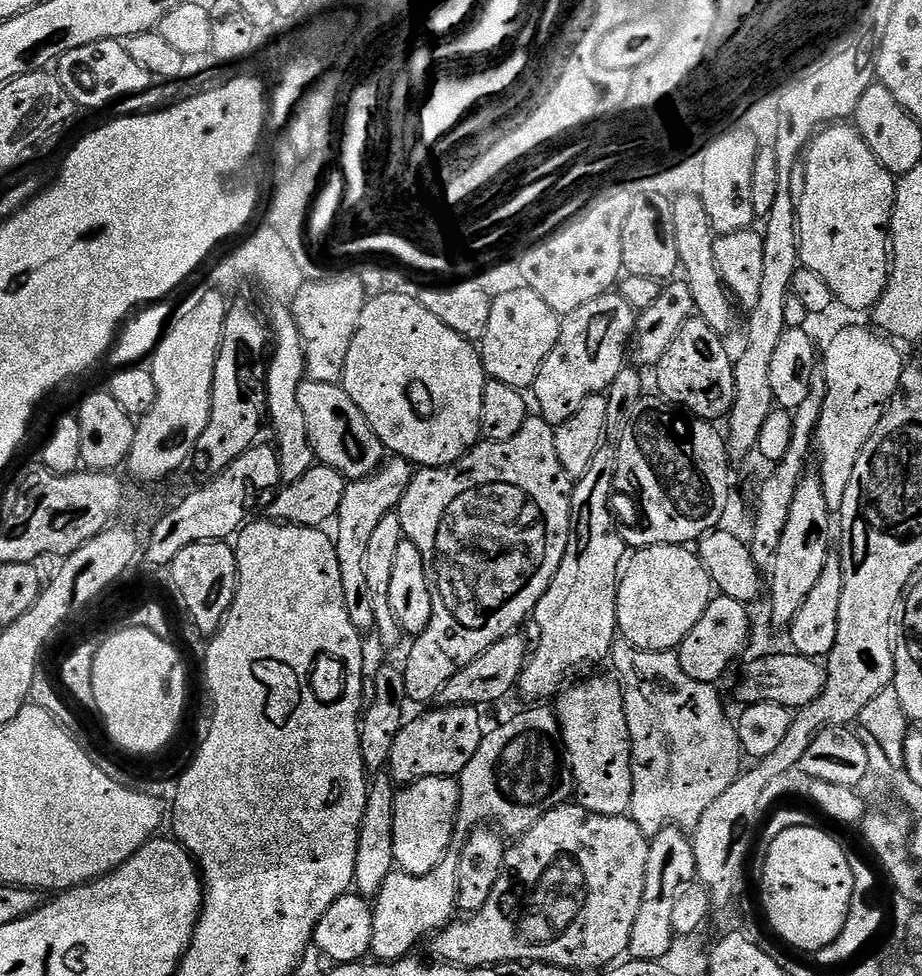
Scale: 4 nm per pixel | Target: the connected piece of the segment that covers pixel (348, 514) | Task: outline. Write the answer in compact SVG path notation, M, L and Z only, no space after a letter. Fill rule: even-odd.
M388 458L371 476L364 476L361 480L344 485L342 506L338 506L334 521L334 543L342 570L342 598L346 598L346 614L350 614L350 622L354 622L354 626L362 634L368 634L368 631L371 633L376 626L374 601L370 598L370 581L366 579L364 565L366 554L370 551L370 538L381 524L382 518L386 518L388 512L399 509L413 475L413 465L408 461Z

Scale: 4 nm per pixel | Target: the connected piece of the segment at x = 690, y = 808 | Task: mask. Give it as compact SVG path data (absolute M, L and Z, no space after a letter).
M618 638L612 644L610 664L616 667L616 672L620 675L618 683L624 694L626 726L632 739L632 807L630 809L632 820L649 838L657 836L663 828L669 826L677 826L682 830L695 830L702 814L706 814L706 806L710 806L710 802L714 802L714 798L722 798L722 794L726 794L726 790L739 778L742 771L742 765L740 765L742 749L736 733L736 724L733 721L728 721L728 716L724 713L724 704L720 701L719 687L716 684L698 682L694 678L690 678L690 674L686 674L686 670L682 670L682 662L675 651L642 650L635 648L629 640L623 638Z

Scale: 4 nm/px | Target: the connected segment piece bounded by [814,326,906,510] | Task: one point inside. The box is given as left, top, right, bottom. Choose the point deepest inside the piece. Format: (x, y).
(862, 368)

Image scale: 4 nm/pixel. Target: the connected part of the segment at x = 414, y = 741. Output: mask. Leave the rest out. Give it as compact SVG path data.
M470 704L436 706L433 712L424 712L407 721L386 758L387 771L401 785L408 785L423 776L459 777L460 771L474 758L482 739L479 707Z

